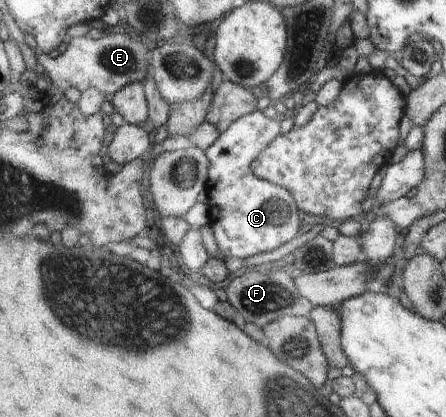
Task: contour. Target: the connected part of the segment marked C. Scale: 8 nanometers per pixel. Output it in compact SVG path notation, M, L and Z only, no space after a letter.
M255 111L250 115L237 119L206 151L209 161L208 183L206 192L209 196L209 224L214 232L219 254L223 259L235 256L247 259L257 256L257 253L265 254L276 250L279 245L291 241L299 233L299 213L297 213L296 201L287 188L279 184L261 178L253 171L253 163L261 159L261 155L267 151L280 135L280 121L265 117L261 111Z

